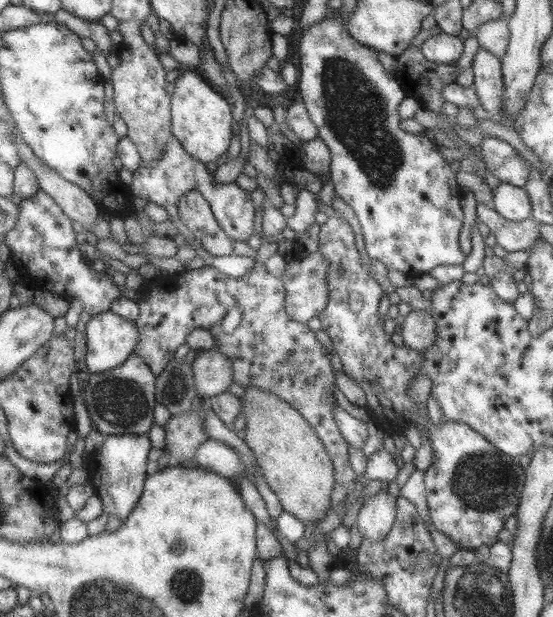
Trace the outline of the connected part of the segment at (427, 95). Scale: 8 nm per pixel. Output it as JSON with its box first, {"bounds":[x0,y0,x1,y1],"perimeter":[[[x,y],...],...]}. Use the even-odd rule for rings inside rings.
{"bounds":[394,46,461,114],"perimeter":[[[409,46],[397,55],[394,79],[399,81],[406,97],[413,97],[420,108],[433,114],[441,112],[444,99],[441,92],[456,81],[461,71],[455,64],[435,64],[425,60],[419,47]]]}

